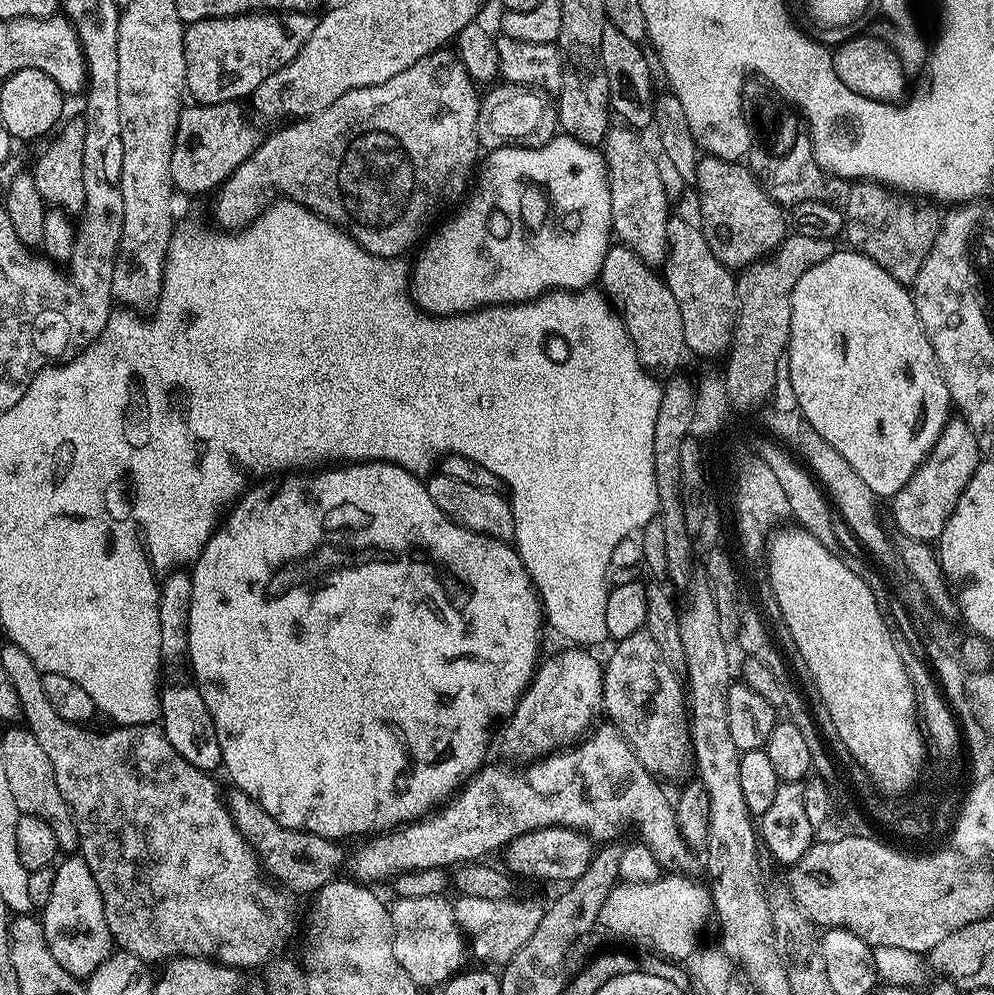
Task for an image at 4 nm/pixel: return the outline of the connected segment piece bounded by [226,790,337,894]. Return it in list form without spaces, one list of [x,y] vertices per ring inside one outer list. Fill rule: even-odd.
[[[232,790],[229,796],[227,793],[226,807],[232,813],[236,829],[244,835],[245,843],[262,865],[263,871],[277,885],[283,886],[289,893],[314,894],[322,885],[333,879],[332,867],[336,864],[337,848],[333,841],[318,834],[283,828],[281,824],[274,822],[274,818],[270,818],[270,814],[266,814],[266,810],[262,810],[262,806],[258,806],[258,802],[254,802],[245,792],[239,790]]]

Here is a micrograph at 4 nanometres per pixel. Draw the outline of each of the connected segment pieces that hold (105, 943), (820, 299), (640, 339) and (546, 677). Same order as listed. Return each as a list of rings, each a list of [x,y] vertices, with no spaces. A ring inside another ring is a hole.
[[[72,854],[62,860],[55,865],[50,902],[42,909],[44,933],[50,954],[54,954],[58,966],[71,976],[87,978],[112,955],[112,935],[110,926],[106,926],[106,910],[102,906],[102,894],[98,894],[98,882],[94,882],[94,874],[90,874],[90,866],[86,866],[84,857]]]
[[[833,251],[832,256],[826,258],[826,262],[818,262],[814,266],[810,266],[810,270],[806,270],[806,274],[802,274],[802,278],[798,278],[798,282],[794,286],[792,305],[790,306],[790,338],[786,349],[790,383],[794,388],[796,408],[808,419],[807,427],[821,439],[830,442],[830,446],[834,446],[834,450],[838,450],[841,460],[850,462],[850,466],[854,466],[858,478],[862,478],[862,482],[866,482],[866,486],[870,486],[874,497],[891,498],[896,495],[898,490],[902,490],[902,486],[913,475],[917,465],[928,456],[933,445],[936,444],[950,414],[948,413],[950,397],[944,376],[940,372],[940,364],[930,346],[930,338],[926,338],[926,334],[922,330],[922,322],[916,313],[916,303],[912,300],[911,291],[894,278],[890,278],[890,274],[886,274],[886,270],[882,270],[882,266],[878,266],[878,262],[866,258],[861,252],[847,251]]]
[[[609,247],[600,261],[599,283],[613,301],[624,300],[622,319],[632,339],[641,365],[652,374],[672,374],[677,371],[680,359],[686,356],[682,334],[682,314],[674,294],[667,284],[647,264],[643,264],[629,248]],[[616,299],[616,300],[615,300]]]
[[[564,646],[557,656],[539,661],[531,684],[503,725],[504,737],[500,740],[500,748],[506,759],[542,760],[575,745],[597,723],[596,715],[599,712],[601,715],[606,704],[606,672],[601,661],[599,664],[588,652],[591,651],[584,646]]]

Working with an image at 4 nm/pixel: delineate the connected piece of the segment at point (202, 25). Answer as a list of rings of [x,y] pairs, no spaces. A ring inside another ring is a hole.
[[[265,12],[247,16],[220,16],[216,20],[200,20],[190,24],[184,30],[184,53],[186,54],[186,92],[193,96],[197,105],[226,104],[240,102],[251,97],[252,91],[270,74],[286,66],[300,53],[302,46],[310,38],[317,17],[303,12]]]

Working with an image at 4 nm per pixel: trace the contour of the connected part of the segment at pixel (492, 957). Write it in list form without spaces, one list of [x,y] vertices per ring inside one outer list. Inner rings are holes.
[[[460,896],[452,905],[452,913],[456,919],[456,927],[465,937],[472,939],[472,952],[480,960],[485,960],[485,965],[503,966],[508,963],[510,958],[514,958],[514,954],[522,946],[526,946],[526,942],[530,942],[530,934],[534,934],[534,930],[538,930],[538,922],[542,911],[541,905],[527,904],[524,900],[512,900],[513,898],[505,898],[503,900],[491,900],[490,898],[474,898],[473,896]]]

